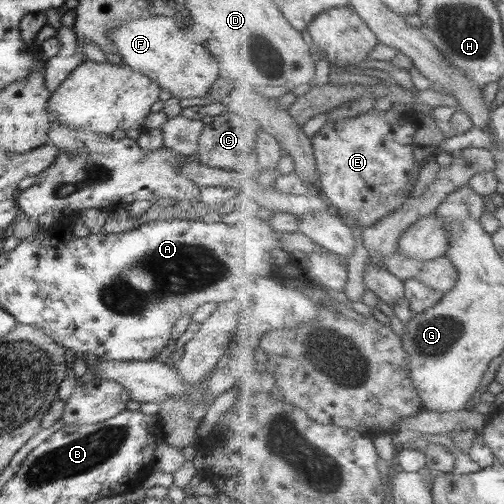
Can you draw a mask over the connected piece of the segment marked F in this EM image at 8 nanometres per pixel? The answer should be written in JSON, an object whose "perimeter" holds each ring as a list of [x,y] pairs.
{"perimeter":[[[172,17],[117,20],[109,28],[109,35],[126,65],[166,88],[179,100],[207,96],[214,81],[222,75],[217,58],[203,44],[192,42]]]}

